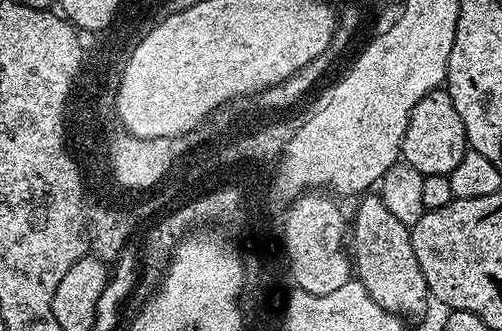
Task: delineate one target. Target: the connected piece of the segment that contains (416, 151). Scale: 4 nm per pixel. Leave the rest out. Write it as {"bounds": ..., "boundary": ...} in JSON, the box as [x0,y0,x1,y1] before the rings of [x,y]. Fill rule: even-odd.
{"bounds":[400,87,469,175],"boundary":[[[441,87],[427,93],[416,104],[408,120],[400,148],[403,160],[419,173],[447,175],[454,171],[454,167],[458,167],[458,163],[462,163],[462,155],[469,149],[468,136],[462,127],[462,115],[458,115],[447,88]]]}

